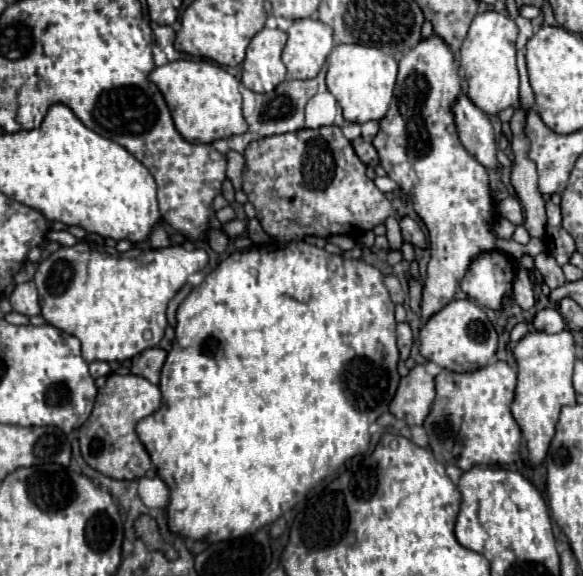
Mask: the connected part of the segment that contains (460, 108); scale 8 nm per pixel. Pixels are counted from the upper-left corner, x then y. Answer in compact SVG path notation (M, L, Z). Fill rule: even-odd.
M462 92L454 104L454 116L460 140L464 148L484 166L490 170L500 170L500 162L496 158L496 140L494 130L488 116L472 104L472 100Z

